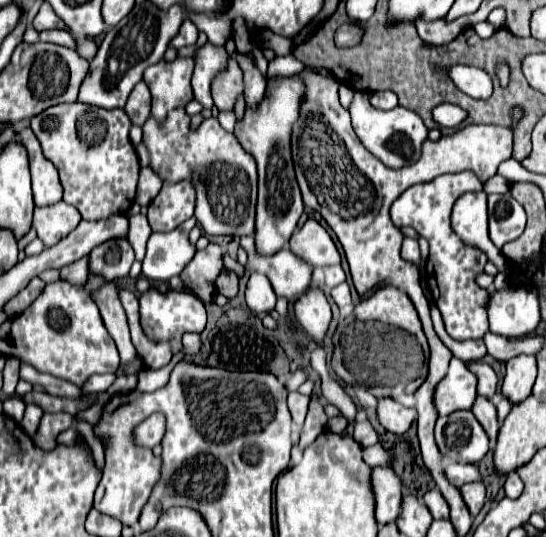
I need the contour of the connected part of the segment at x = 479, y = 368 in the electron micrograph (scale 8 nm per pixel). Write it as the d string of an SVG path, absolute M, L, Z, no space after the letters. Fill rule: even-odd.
M481 361L467 363L467 369L477 377L477 393L487 395L491 399L495 395L495 387L497 387L495 371L487 363L481 363Z

